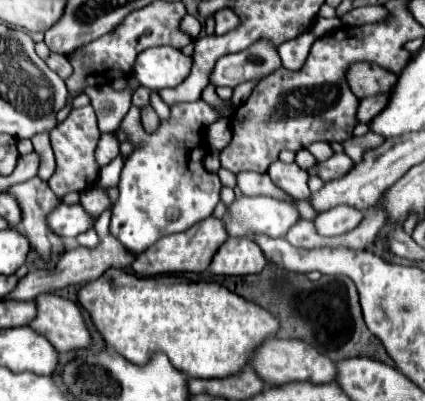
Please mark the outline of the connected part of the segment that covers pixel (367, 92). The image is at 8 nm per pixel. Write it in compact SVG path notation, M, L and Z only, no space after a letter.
M352 64L352 72L348 74L348 84L352 84L352 92L356 98L370 98L380 94L390 94L396 86L398 76L392 72L384 72L384 68L376 68L372 64Z

